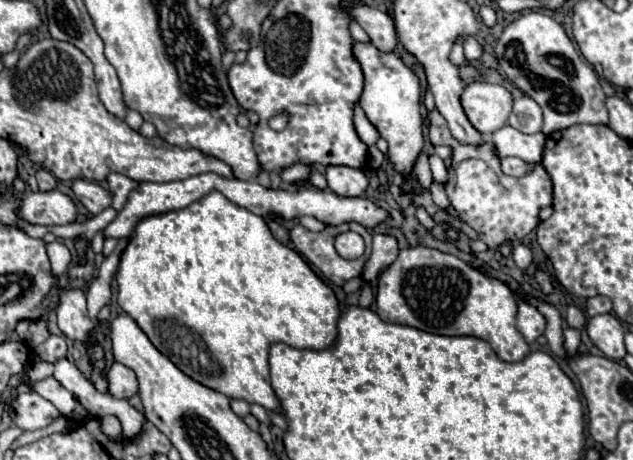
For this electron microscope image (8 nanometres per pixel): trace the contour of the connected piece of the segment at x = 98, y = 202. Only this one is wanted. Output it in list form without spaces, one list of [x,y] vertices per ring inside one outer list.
[[[76,179],[72,183],[72,191],[76,199],[90,211],[90,213],[100,213],[106,207],[110,207],[110,191],[102,187],[96,181],[86,181],[86,179]]]

